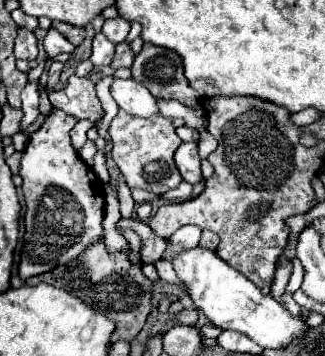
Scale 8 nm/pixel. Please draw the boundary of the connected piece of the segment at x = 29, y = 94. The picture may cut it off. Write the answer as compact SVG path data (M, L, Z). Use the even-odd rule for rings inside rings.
M28 81L26 87L22 89L22 111L24 111L24 119L22 119L22 129L26 129L40 113L38 113L38 89L40 83L38 81Z

